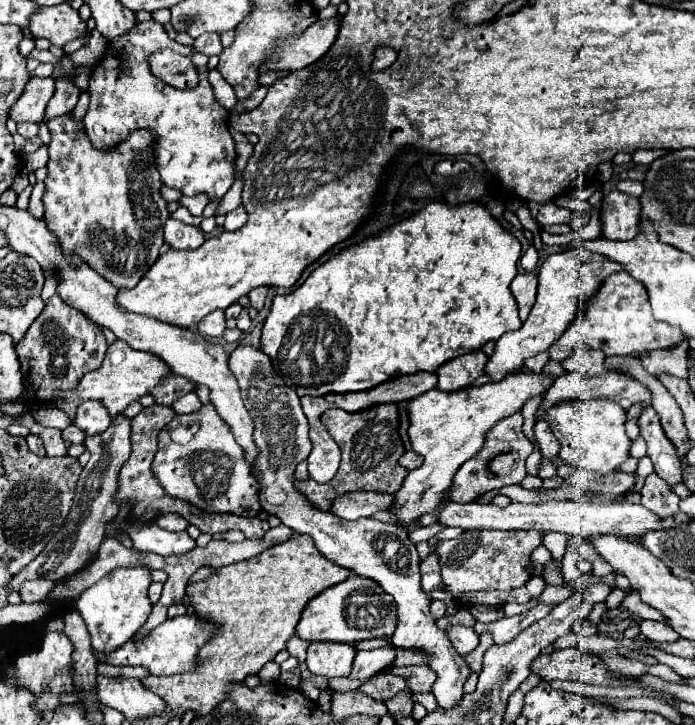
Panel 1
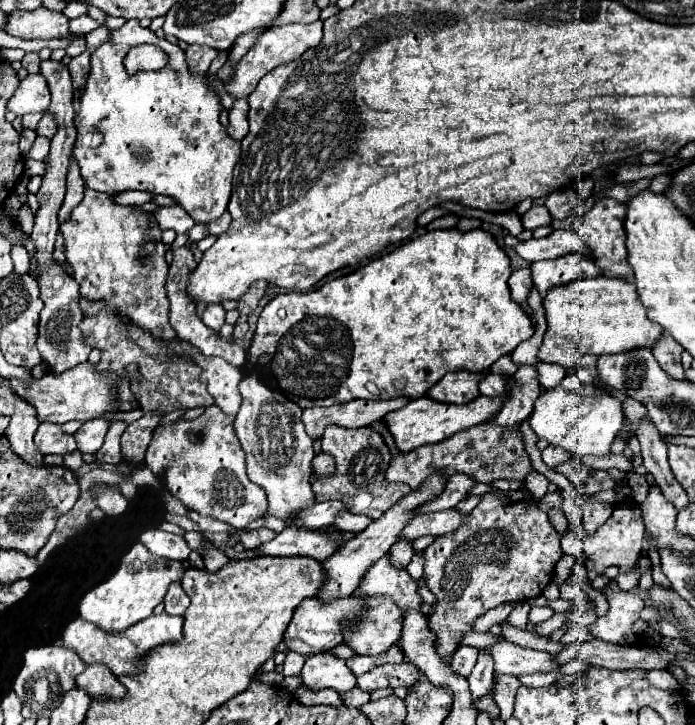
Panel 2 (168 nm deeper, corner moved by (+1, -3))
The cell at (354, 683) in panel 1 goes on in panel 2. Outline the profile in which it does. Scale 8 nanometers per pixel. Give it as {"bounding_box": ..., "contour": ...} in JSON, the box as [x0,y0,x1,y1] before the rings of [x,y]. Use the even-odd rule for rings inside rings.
{"bounding_box":[356,662,420,692],"contour":[[[410,662],[384,664],[358,676],[356,686],[364,692],[374,692],[378,688],[398,688],[398,686],[410,688],[418,682],[418,678],[420,678],[420,670]]]}

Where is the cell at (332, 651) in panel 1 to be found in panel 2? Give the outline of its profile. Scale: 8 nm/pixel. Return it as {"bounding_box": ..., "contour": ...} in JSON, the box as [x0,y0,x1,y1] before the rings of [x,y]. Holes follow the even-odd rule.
{"bounding_box":[302,652,356,694],"contour":[[[320,652],[306,658],[302,682],[314,690],[332,688],[342,694],[356,686],[356,676],[346,666],[346,660],[334,656],[332,652]]]}

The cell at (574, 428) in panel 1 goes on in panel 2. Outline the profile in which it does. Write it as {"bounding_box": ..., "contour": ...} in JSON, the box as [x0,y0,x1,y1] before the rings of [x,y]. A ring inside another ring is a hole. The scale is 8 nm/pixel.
{"bounding_box":[530,374,624,460],"contour":[[[566,374],[556,388],[544,390],[538,396],[538,400],[534,404],[534,412],[530,416],[530,426],[538,438],[544,438],[544,440],[548,440],[548,444],[568,450],[572,454],[572,458],[576,458],[576,460],[580,460],[582,456],[588,456],[588,454],[592,454],[592,456],[610,454],[610,446],[612,446],[618,430],[622,428],[622,424],[624,424],[622,402],[618,398],[614,398],[612,394],[608,394],[606,390],[598,390],[596,386],[582,384],[576,374]]]}

